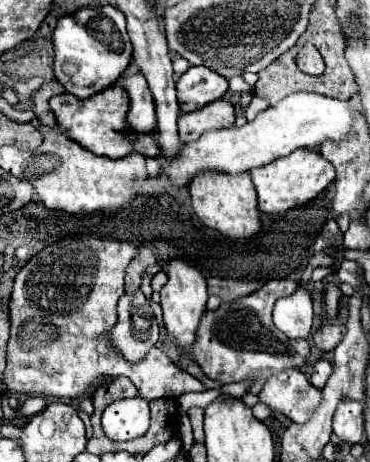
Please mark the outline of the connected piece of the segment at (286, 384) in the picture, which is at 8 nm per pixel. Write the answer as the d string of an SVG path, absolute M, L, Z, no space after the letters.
M280 373L280 377L268 379L258 399L268 405L270 411L288 417L292 423L304 423L312 415L316 401L320 401L320 391L304 373Z

